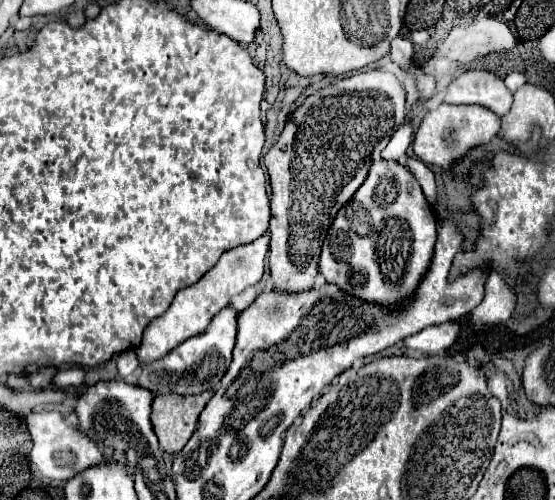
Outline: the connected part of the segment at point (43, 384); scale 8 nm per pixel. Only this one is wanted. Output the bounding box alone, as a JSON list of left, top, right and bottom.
[29,368,55,388]

